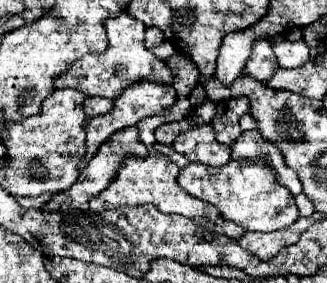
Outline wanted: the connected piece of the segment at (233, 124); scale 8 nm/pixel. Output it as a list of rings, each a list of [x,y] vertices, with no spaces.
[[[245,96],[221,102],[217,106],[217,116],[211,122],[217,132],[217,142],[231,146],[241,136],[239,118],[247,112],[249,112],[249,100]]]

